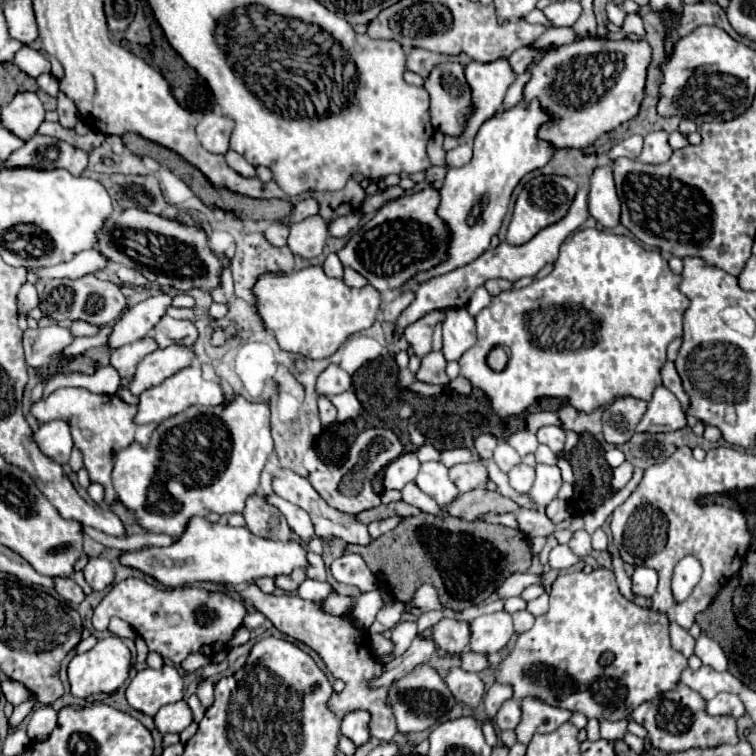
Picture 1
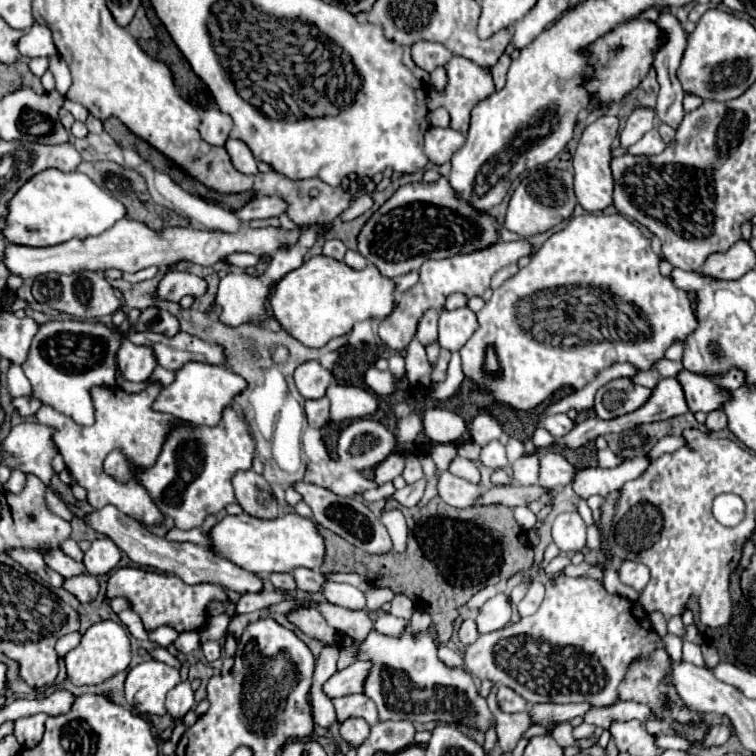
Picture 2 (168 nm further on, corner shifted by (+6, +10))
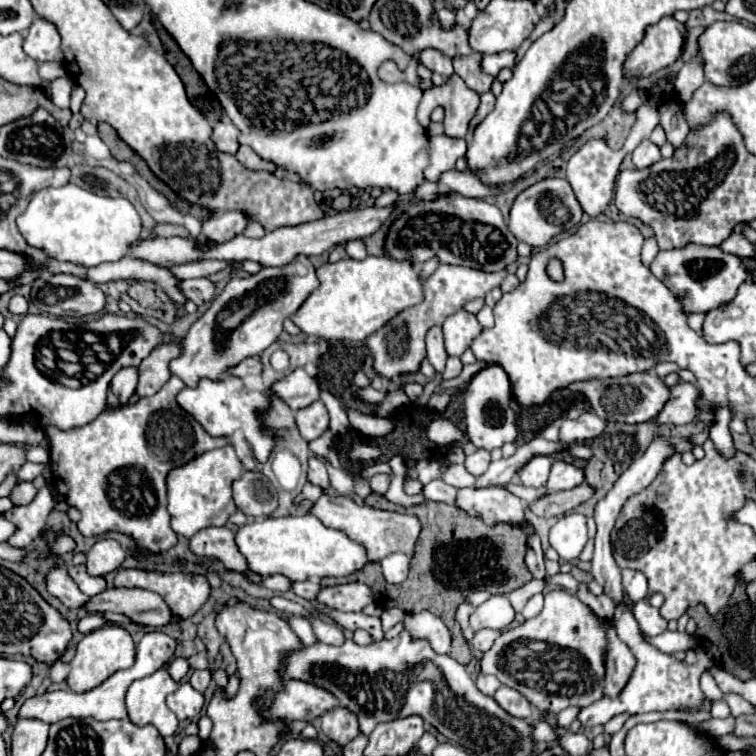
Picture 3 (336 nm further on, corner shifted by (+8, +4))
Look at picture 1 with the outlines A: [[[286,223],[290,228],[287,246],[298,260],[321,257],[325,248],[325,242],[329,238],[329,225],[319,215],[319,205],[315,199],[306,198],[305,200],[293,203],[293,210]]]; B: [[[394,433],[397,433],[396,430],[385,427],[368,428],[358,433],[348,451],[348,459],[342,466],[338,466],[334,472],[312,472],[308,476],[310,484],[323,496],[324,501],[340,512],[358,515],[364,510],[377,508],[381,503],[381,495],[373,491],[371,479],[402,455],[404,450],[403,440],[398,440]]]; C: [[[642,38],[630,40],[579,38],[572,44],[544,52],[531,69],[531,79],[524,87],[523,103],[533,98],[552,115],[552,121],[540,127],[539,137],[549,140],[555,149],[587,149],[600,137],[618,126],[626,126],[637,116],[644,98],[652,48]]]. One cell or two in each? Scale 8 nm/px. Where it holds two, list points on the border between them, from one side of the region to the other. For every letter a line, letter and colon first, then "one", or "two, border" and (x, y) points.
A: two, border (318, 215), (305, 217), (289, 225)
B: one
C: one

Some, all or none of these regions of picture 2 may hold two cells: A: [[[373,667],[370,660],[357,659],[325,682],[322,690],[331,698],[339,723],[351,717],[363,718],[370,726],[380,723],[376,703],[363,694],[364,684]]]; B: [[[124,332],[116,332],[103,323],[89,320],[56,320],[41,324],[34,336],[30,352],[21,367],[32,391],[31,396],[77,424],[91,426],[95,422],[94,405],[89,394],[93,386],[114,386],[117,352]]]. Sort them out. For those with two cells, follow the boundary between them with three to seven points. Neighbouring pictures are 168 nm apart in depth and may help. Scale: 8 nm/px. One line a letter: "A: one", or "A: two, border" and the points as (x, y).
A: two, border (362, 693), (347, 693), (331, 699)
B: one

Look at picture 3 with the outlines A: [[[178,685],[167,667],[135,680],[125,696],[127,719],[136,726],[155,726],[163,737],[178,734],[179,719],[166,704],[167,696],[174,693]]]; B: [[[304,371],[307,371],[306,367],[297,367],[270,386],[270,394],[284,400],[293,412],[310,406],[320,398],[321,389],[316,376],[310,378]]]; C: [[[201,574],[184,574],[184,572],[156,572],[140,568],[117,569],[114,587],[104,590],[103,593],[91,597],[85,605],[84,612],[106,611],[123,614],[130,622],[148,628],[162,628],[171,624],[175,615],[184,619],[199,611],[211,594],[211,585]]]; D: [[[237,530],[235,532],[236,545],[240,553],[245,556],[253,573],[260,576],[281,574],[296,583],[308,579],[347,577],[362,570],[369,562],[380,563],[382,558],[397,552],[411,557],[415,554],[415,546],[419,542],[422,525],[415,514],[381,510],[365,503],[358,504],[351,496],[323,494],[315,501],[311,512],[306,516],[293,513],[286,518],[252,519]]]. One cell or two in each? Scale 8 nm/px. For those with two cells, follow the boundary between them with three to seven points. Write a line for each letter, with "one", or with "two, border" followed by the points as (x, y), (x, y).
A: one
B: one
C: two, border (115, 587), (136, 587), (154, 591), (175, 614)
D: two, border (310, 513), (315, 515), (327, 527), (341, 529), (351, 539), (361, 543), (371, 560)

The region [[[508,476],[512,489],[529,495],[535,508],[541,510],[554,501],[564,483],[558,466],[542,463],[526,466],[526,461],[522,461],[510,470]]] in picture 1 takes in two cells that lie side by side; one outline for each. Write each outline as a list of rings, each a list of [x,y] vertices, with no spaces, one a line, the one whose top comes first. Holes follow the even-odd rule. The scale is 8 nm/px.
[[[522,461],[510,470],[508,476],[510,486],[516,493],[529,495],[535,482],[534,464],[531,463],[531,466],[526,466],[526,461]]]
[[[534,464],[535,482],[530,489],[529,499],[535,508],[544,510],[557,497],[563,481],[560,468],[556,465]]]

